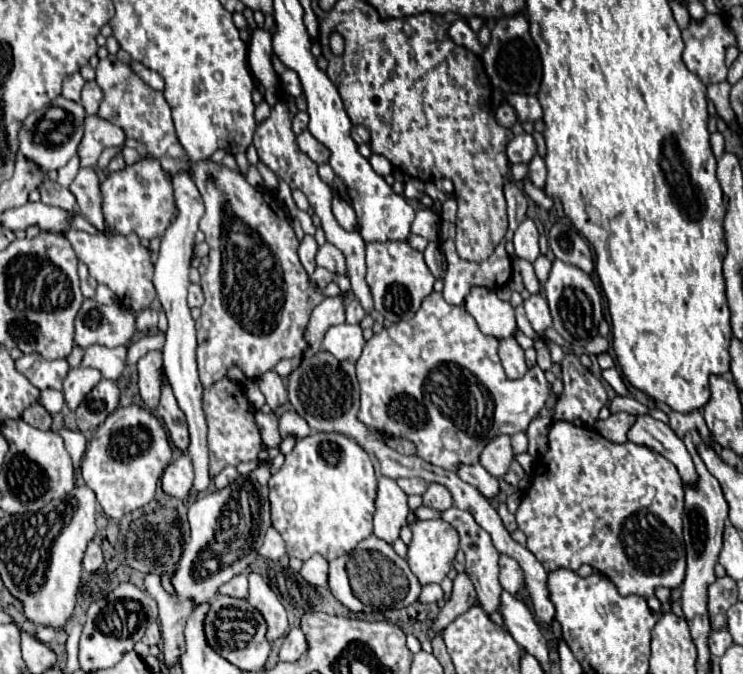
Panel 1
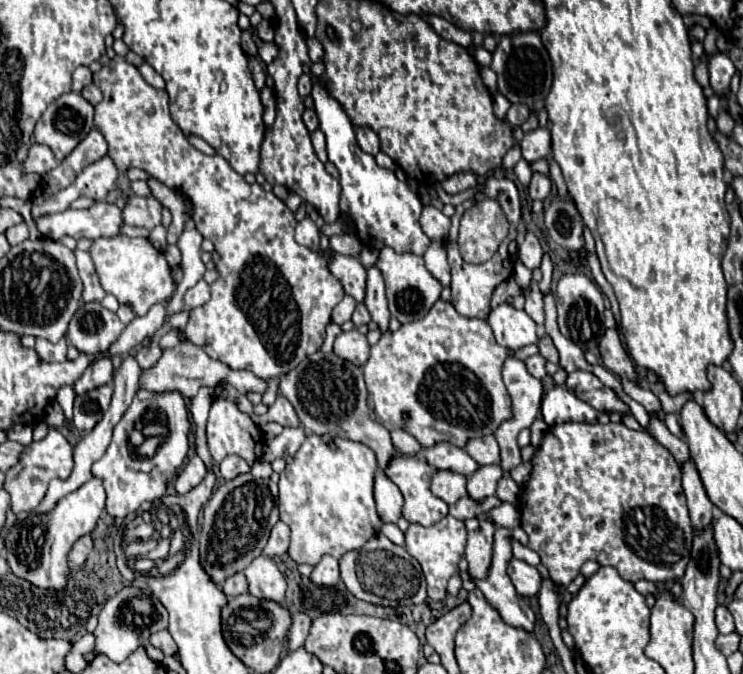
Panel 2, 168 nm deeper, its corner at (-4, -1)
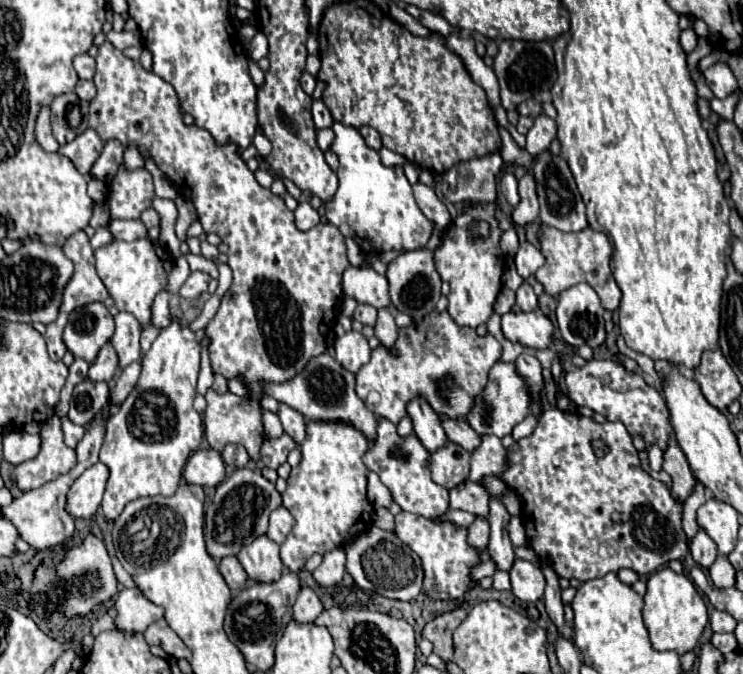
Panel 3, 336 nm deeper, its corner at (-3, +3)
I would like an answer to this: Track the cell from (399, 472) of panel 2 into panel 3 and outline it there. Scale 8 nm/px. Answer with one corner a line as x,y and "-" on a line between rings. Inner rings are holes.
389,419
377,421
377,437
371,441
369,451
363,455
363,463
369,471
377,473
383,485
391,491
393,501
409,513
423,515
427,519
437,517
437,513
445,513
449,509
449,489
433,483
429,471
429,451
417,439
417,435
399,437
397,425

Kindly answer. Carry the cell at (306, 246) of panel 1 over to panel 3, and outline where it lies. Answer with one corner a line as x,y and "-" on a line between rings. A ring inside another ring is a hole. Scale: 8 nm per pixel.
309,201
299,203
299,207
295,209
295,225
297,225
297,229
309,231
317,223
319,223
319,213
309,205

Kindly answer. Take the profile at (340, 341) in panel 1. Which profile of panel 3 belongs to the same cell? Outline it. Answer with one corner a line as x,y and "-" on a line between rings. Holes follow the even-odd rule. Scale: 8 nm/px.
347,331
335,343
337,363
351,373
357,373
369,361
369,355
371,349
367,345
367,339
359,331

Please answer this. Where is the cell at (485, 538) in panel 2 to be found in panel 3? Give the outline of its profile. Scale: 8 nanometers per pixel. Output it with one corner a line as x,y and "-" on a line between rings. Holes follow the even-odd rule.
475,517
475,521
469,525
469,543
483,551
487,541
489,541
489,521
485,517

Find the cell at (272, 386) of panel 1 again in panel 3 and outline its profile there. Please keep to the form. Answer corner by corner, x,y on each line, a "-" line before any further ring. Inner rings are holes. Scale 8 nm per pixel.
279,405
279,419
283,423
285,433
297,445
301,445
305,441
305,419
303,419
303,415
297,413
295,409
289,409
287,405

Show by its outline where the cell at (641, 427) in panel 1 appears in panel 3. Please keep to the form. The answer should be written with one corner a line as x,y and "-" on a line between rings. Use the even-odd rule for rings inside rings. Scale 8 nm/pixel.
699,533
691,539
691,545
689,545
689,551
693,555
693,561
705,569
709,569
717,557
717,545
713,543
713,539
707,535
707,533

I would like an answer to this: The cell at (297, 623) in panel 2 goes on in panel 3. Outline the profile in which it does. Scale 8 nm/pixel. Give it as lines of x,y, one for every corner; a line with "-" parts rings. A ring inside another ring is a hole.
301,587
299,595
297,595
297,601
293,605
295,621
311,623
321,615
321,611
323,611
323,605
321,605
317,593
311,587

